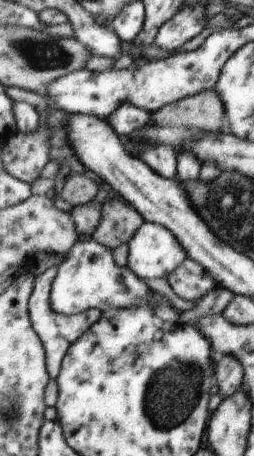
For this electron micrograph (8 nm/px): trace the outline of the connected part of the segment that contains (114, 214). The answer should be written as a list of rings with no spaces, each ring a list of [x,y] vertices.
[[[111,195],[111,201],[104,201],[101,207],[101,223],[93,231],[92,239],[107,249],[129,243],[135,231],[143,225],[144,219],[131,205]]]

